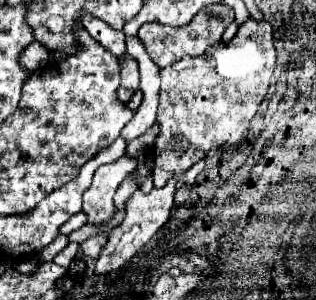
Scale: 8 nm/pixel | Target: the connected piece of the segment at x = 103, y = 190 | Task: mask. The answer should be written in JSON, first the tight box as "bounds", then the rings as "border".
{"bounds":[84,156,136,224],"border":[[[126,156],[112,164],[104,164],[96,170],[92,186],[84,192],[84,212],[88,214],[90,224],[98,224],[104,218],[112,218],[116,212],[114,192],[118,190],[118,182],[122,182],[128,172],[136,168],[136,158]]]}

